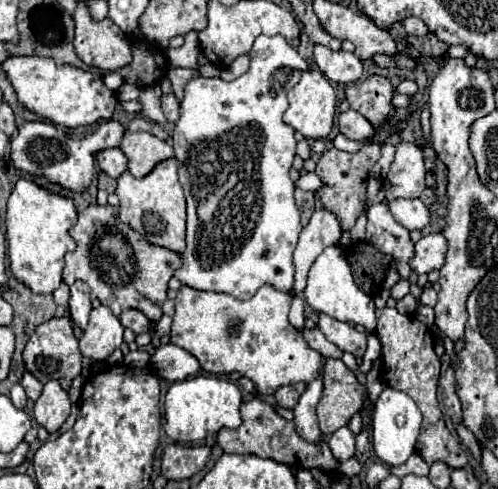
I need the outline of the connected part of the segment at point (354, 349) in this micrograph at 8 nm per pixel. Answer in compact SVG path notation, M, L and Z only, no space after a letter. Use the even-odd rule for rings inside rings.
M320 314L318 328L340 350L350 352L356 358L362 358L364 356L364 350L366 350L366 334L364 332L358 332L350 324L340 322L340 320L334 320L332 316L326 316L326 314Z

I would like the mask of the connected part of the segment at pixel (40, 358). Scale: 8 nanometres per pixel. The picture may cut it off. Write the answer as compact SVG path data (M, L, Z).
M52 318L44 324L40 324L34 334L30 336L26 348L24 348L24 362L26 368L42 382L46 384L48 380L60 380L62 388L68 390L72 380L82 372L82 354L78 350L78 340L72 332L72 324L68 318Z

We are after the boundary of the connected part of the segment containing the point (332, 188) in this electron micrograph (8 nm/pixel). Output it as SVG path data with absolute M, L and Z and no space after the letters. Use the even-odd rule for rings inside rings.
M368 142L358 152L342 152L336 148L326 150L318 164L316 174L322 180L322 188L316 192L320 196L320 202L326 210L334 212L338 216L338 222L342 224L342 232L350 230L358 216L366 210L366 186L368 186L368 172L380 158L380 144Z

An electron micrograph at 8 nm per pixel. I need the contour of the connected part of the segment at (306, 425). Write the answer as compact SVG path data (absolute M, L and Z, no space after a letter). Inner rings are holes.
M316 378L314 382L308 384L306 392L300 396L300 402L294 408L296 432L312 444L322 444L322 432L318 428L316 418L316 404L320 402L320 396L322 396L322 378Z

